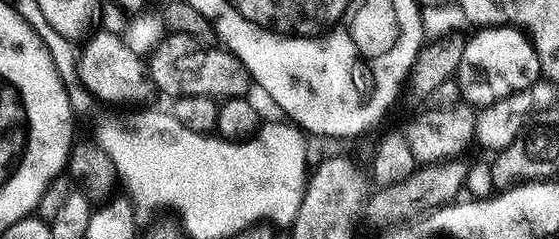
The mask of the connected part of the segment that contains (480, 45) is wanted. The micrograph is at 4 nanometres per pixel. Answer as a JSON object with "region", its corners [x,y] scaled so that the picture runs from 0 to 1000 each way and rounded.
{"region":[[[864,117],[853,130],[848,130],[848,151],[843,146],[834,163],[832,188],[828,192],[828,259],[821,259],[821,276],[818,280],[818,310],[814,331],[819,343],[821,377],[825,381],[825,418],[830,431],[841,444],[866,444],[869,435],[884,435],[886,427],[893,427],[893,410],[907,410],[914,393],[921,393],[928,377],[936,377],[943,360],[950,360],[957,347],[968,318],[968,264],[964,259],[964,243],[961,238],[961,213],[953,192],[952,167],[946,163],[945,151],[939,146],[937,134],[932,130],[930,117]]]}

